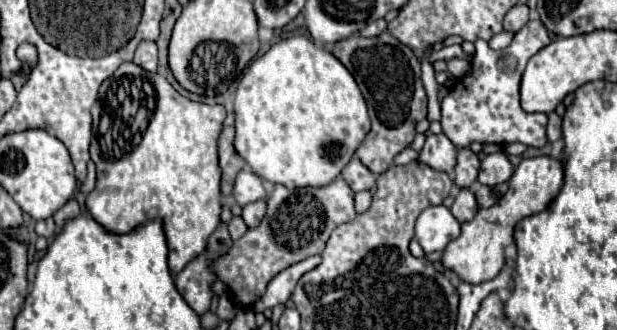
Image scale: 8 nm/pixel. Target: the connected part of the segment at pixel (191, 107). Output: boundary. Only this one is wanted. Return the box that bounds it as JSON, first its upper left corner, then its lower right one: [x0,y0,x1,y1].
[85,62,225,274]

